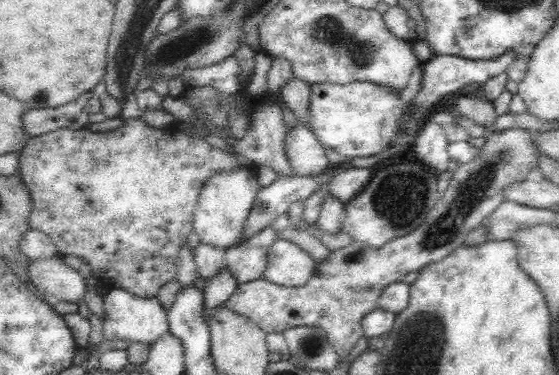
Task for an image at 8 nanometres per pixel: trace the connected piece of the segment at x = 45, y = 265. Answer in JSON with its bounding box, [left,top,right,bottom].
[28,252,86,304]

